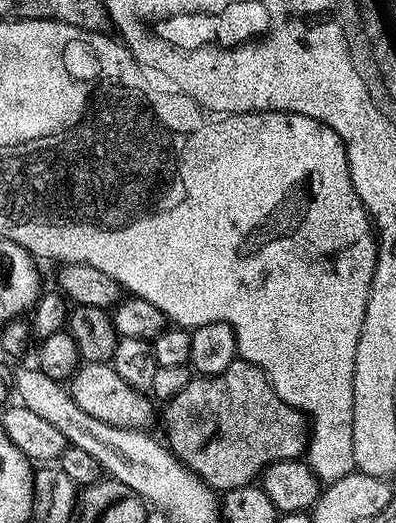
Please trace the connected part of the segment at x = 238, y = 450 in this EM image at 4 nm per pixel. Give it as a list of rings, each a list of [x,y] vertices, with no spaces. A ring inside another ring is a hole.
[[[237,360],[233,364],[229,364],[229,368],[225,368],[225,372],[217,372],[216,374],[205,374],[202,376],[192,377],[189,384],[185,384],[185,388],[181,388],[181,392],[177,392],[177,396],[173,396],[167,403],[167,438],[166,445],[172,454],[183,462],[188,469],[198,476],[201,481],[210,486],[216,492],[226,492],[233,488],[241,488],[242,486],[250,486],[262,475],[269,464],[280,462],[281,460],[289,460],[290,458],[303,458],[307,453],[309,445],[309,418],[303,411],[296,406],[285,404],[285,400],[281,400],[281,396],[277,396],[277,392],[271,387],[271,381],[267,378],[267,373],[259,366],[254,366],[251,362]]]

